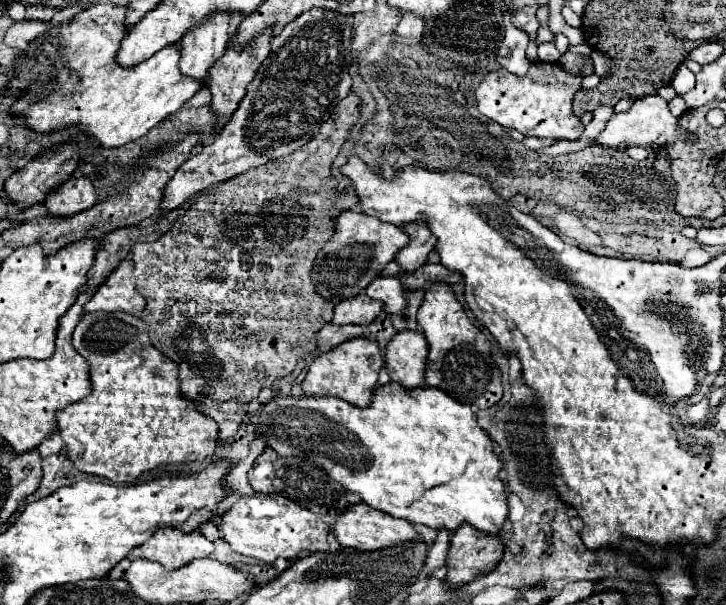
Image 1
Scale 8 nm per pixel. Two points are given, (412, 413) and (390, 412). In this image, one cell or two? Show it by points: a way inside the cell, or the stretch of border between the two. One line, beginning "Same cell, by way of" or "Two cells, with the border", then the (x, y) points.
Same cell, by way of (413, 416)

